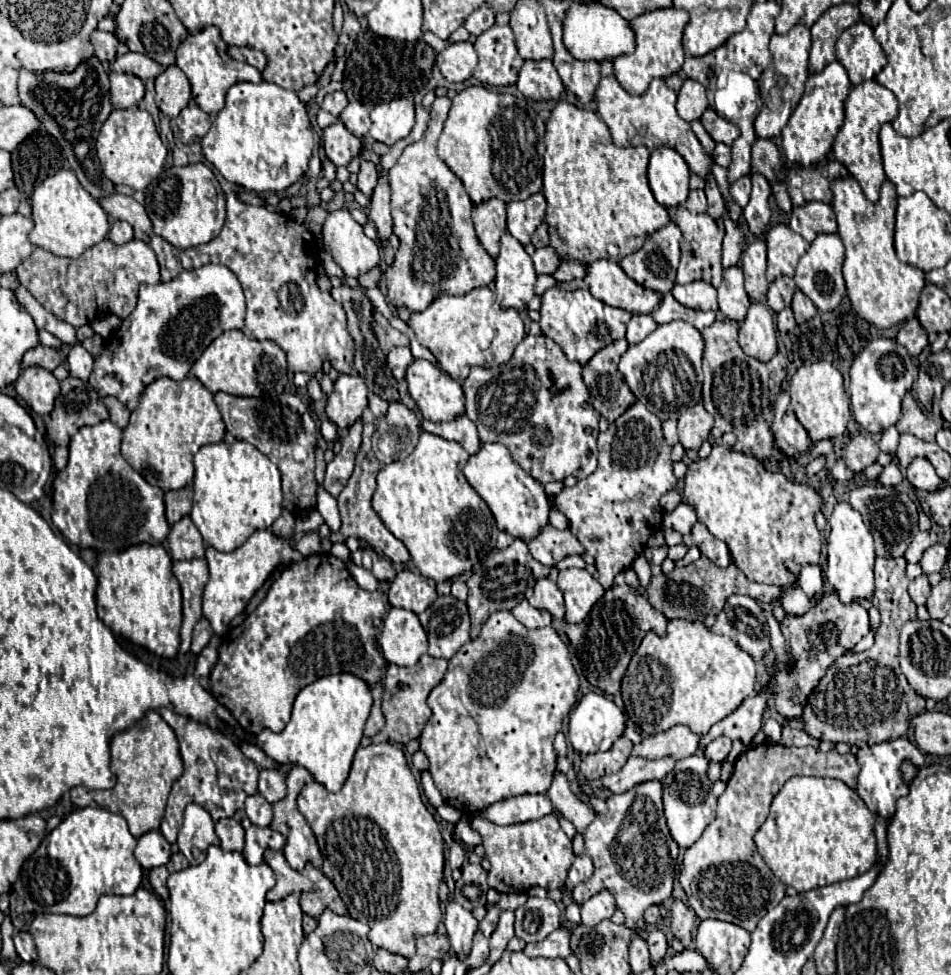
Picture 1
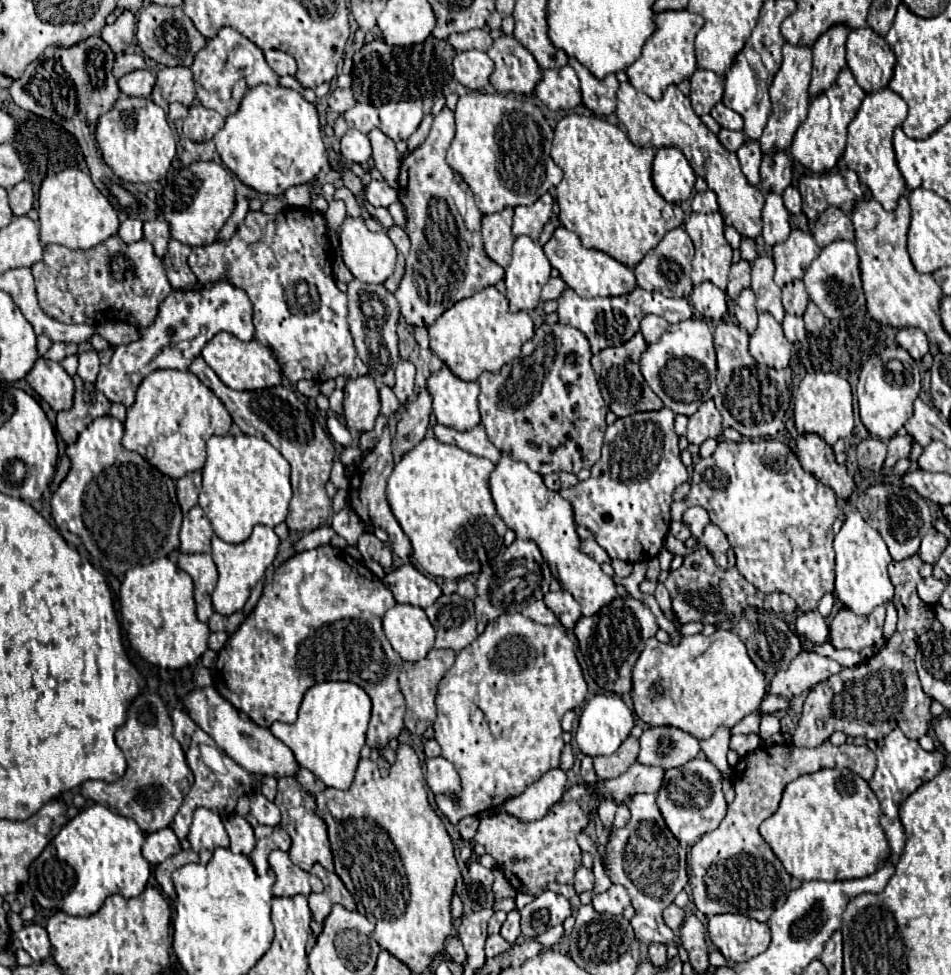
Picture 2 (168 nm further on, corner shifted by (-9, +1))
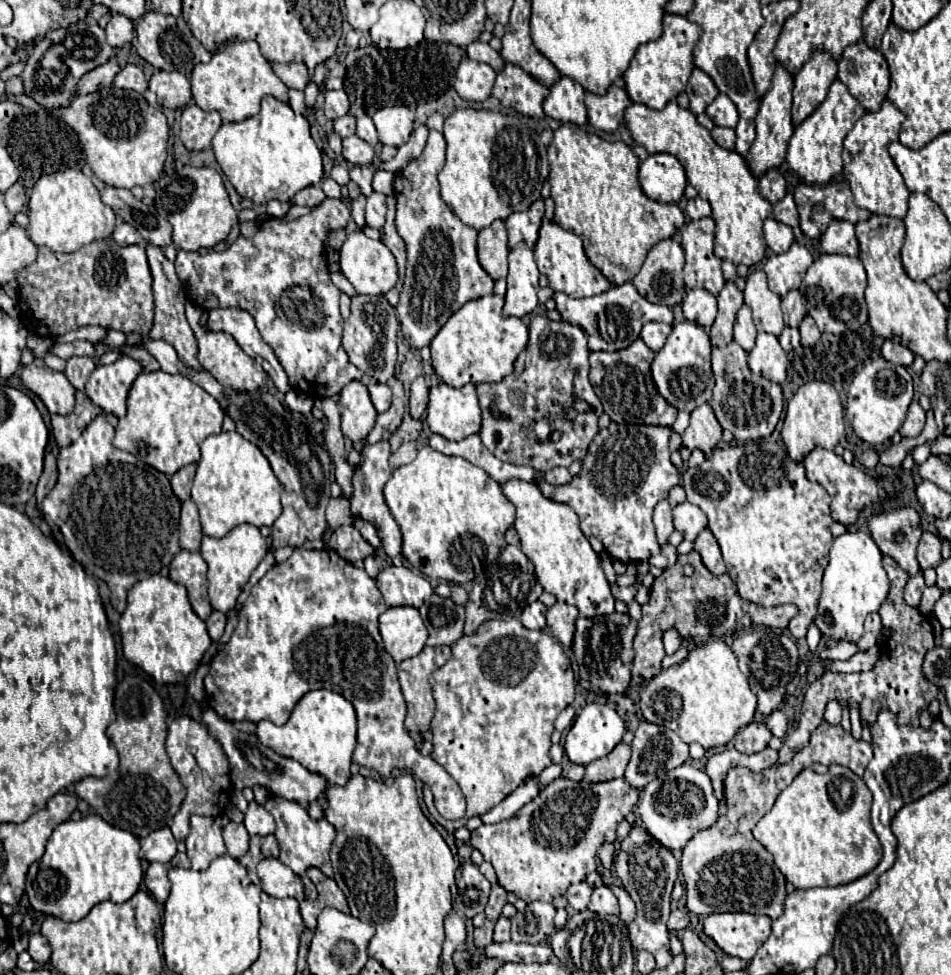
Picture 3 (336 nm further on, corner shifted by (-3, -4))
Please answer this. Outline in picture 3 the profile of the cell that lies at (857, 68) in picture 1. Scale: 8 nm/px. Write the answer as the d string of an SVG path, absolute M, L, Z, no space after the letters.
M858 41L844 49L838 63L838 79L866 111L878 111L888 93L890 71L878 49Z

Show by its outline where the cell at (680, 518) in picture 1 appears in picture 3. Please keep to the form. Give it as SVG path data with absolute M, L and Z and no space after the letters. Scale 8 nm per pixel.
M680 503L674 507L674 527L684 535L684 539L694 541L698 533L706 527L706 515L700 507L692 503Z

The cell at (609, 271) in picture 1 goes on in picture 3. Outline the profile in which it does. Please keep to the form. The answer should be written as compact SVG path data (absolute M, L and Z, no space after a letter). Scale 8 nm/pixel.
M544 223L540 227L540 237L534 247L534 255L536 255L540 273L544 273L548 277L550 287L554 291L562 291L570 297L594 297L594 295L600 295L612 287L612 283L600 273L600 269L596 269L584 255L582 239L554 223Z

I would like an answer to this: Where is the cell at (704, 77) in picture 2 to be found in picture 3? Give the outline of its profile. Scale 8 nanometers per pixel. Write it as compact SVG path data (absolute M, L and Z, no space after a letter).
M694 69L692 77L690 77L688 85L686 85L686 93L690 97L690 111L694 115L700 115L716 99L718 89L716 89L714 81L704 71Z

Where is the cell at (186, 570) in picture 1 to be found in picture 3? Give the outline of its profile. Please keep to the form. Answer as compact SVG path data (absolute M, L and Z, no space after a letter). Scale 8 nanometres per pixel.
M180 551L170 563L170 579L182 583L188 589L188 599L194 613L200 619L208 619L212 613L208 601L208 581L206 581L206 561L200 553Z

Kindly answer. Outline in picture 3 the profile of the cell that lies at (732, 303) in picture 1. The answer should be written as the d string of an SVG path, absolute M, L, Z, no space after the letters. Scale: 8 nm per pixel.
M742 305L738 315L736 315L736 323L734 323L734 339L740 343L740 347L744 351L750 351L754 347L754 339L756 339L756 327L752 321L752 313L748 309L748 305Z

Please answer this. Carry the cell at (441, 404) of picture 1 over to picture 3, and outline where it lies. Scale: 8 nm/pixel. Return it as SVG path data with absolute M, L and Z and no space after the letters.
M446 383L432 385L428 395L426 423L432 433L438 433L450 441L460 441L480 431L482 413L474 385L454 389Z

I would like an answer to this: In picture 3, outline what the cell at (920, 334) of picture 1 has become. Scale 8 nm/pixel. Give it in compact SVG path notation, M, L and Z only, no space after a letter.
M886 339L884 345L882 345L882 357L890 363L904 365L904 367L910 367L914 363L914 353L908 347L904 347L900 343L894 343L890 339Z

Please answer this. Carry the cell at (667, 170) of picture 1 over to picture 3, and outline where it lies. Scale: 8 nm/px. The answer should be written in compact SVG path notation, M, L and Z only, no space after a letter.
M670 153L648 155L640 165L642 191L658 203L678 203L688 185L684 167Z

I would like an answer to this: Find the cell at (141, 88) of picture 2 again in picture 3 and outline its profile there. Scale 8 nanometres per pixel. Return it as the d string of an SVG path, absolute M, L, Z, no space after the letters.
M126 65L114 79L114 87L118 89L130 89L136 93L144 93L148 89L148 83L144 79L142 69L138 69L136 65Z

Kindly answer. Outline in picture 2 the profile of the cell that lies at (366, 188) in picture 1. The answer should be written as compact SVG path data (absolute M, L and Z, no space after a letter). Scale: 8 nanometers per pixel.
M372 180L372 182L366 186L366 196L368 196L370 204L374 204L374 206L384 206L384 208L388 208L390 204L394 204L394 202L398 200L396 188L392 188L390 184L380 182L380 180Z

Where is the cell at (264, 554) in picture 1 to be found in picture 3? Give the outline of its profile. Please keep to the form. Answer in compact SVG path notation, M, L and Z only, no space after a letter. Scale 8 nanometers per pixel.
M240 525L222 539L214 539L208 535L202 539L200 555L208 563L208 597L212 609L228 613L232 607L236 607L238 595L242 593L252 571L266 557L266 553L268 553L268 543L262 537L260 529L254 525Z

